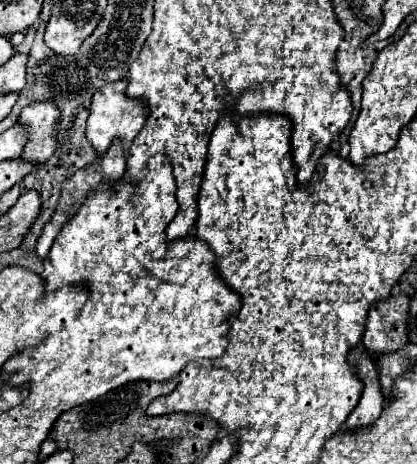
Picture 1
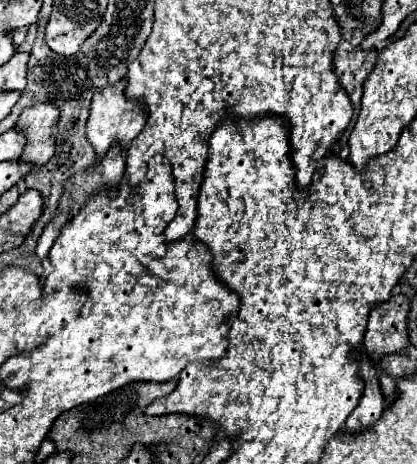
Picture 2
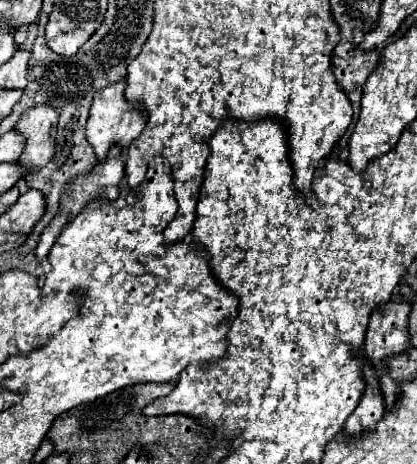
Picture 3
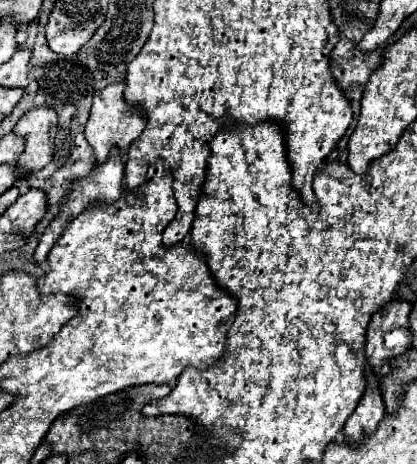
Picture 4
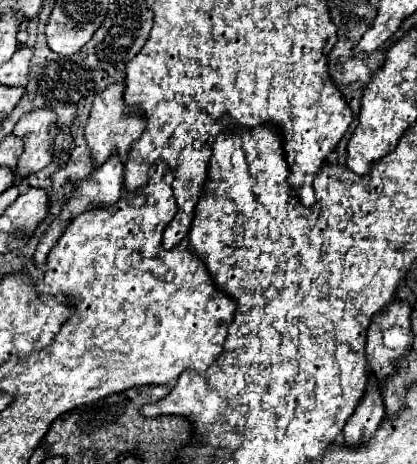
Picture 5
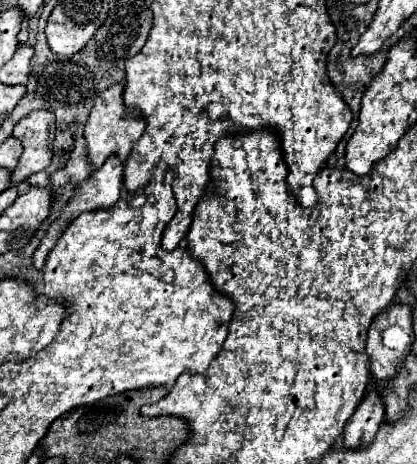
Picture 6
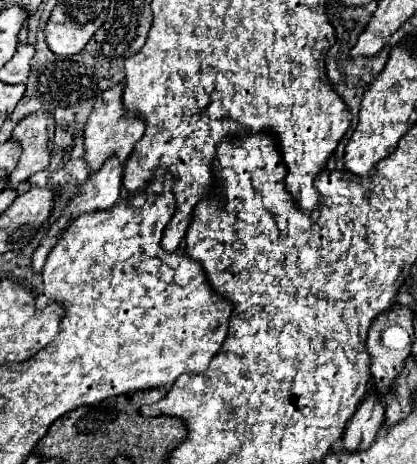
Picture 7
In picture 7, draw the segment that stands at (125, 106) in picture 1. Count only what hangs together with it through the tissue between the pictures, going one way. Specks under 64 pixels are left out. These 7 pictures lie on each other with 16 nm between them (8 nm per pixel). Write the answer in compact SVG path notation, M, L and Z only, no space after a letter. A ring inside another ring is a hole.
M116 84L112 88L108 88L106 92L102 92L102 96L96 100L96 106L86 122L86 130L84 130L84 160L88 164L90 170L98 170L102 168L102 164L116 156L120 160L120 164L126 164L128 156L132 154L134 146L142 140L144 136L144 124L140 118L136 118L134 114L126 112L122 106L122 84Z

